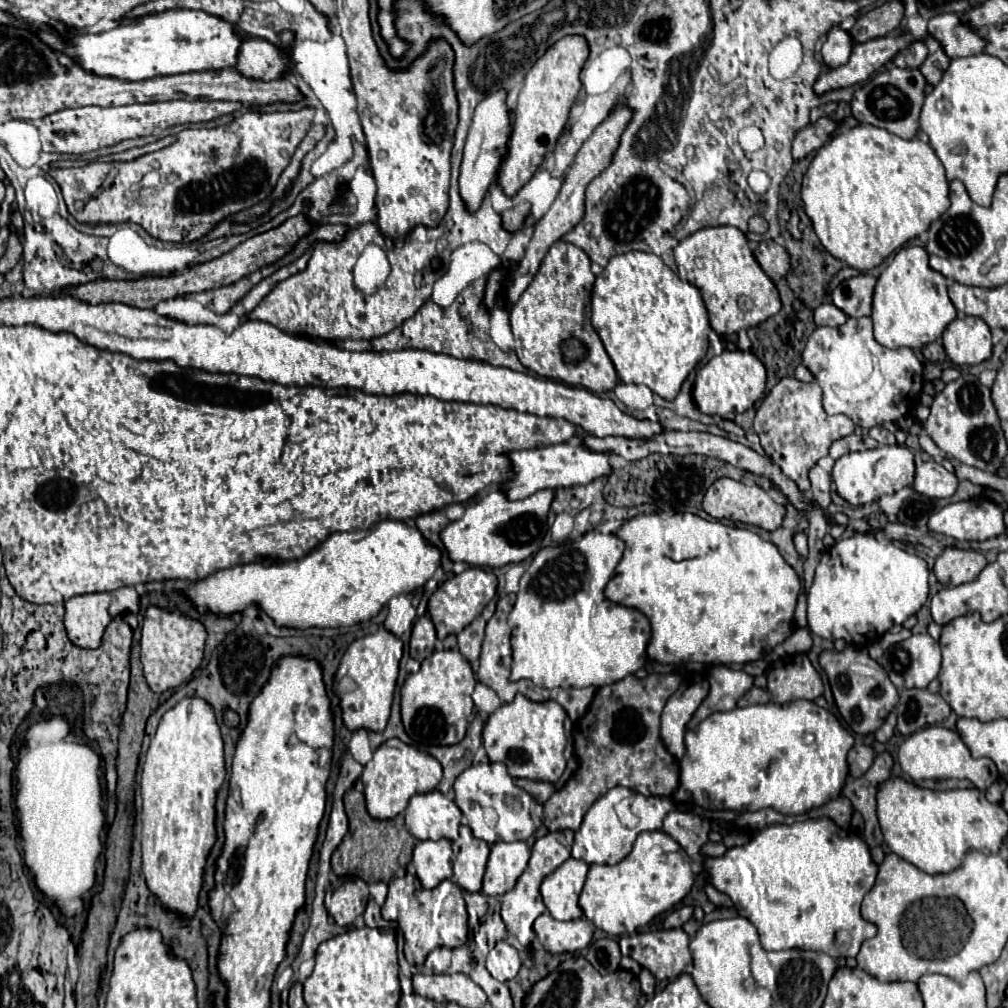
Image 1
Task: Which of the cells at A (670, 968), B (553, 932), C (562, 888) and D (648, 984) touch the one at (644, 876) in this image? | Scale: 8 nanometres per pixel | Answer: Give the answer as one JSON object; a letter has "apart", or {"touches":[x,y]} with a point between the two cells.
{"A":{"touches":[628,933]},"B":{"touches":[589,921]},"C":{"touches":[581,890]},"D":"apart"}

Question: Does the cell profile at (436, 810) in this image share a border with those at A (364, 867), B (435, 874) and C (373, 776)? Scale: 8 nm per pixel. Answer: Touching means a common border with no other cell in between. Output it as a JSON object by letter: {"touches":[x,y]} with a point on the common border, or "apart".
{"A":{"touches":[406,827]},"B":{"touches":[434,840]},"C":{"touches":[418,794]}}

